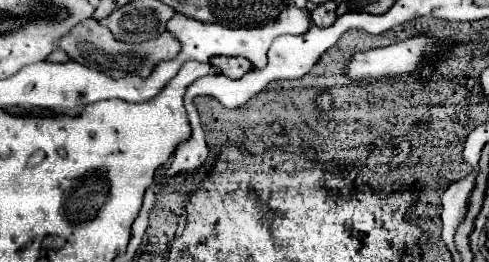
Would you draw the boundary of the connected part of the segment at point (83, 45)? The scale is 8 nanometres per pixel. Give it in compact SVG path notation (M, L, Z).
M86 19L82 21L80 25L74 27L74 31L70 31L70 35L66 35L58 47L62 47L70 59L86 65L86 67L94 67L110 77L124 77L124 75L130 75L130 73L136 73L136 75L150 75L150 71L154 69L154 65L158 61L164 61L164 59L172 59L178 51L180 51L180 43L176 43L176 39L166 31L162 35L158 35L156 39L152 41L146 41L146 43L140 43L140 45L126 45L126 43L120 43L116 41L110 31L106 31L106 27L102 27L98 21L94 19Z

